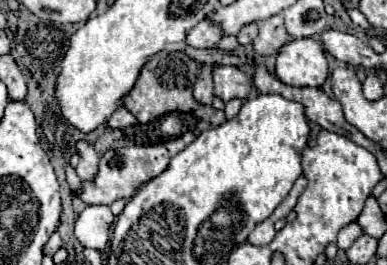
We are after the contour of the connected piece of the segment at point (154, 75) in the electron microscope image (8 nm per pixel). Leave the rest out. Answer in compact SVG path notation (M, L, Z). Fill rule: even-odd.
M157 52L153 58L147 60L147 64L141 68L141 74L135 82L135 86L121 98L121 104L141 122L147 124L167 112L195 112L201 120L209 122L211 126L221 126L227 118L223 110L215 110L213 106L201 106L195 102L191 90L197 80L197 62L193 62L183 52Z

